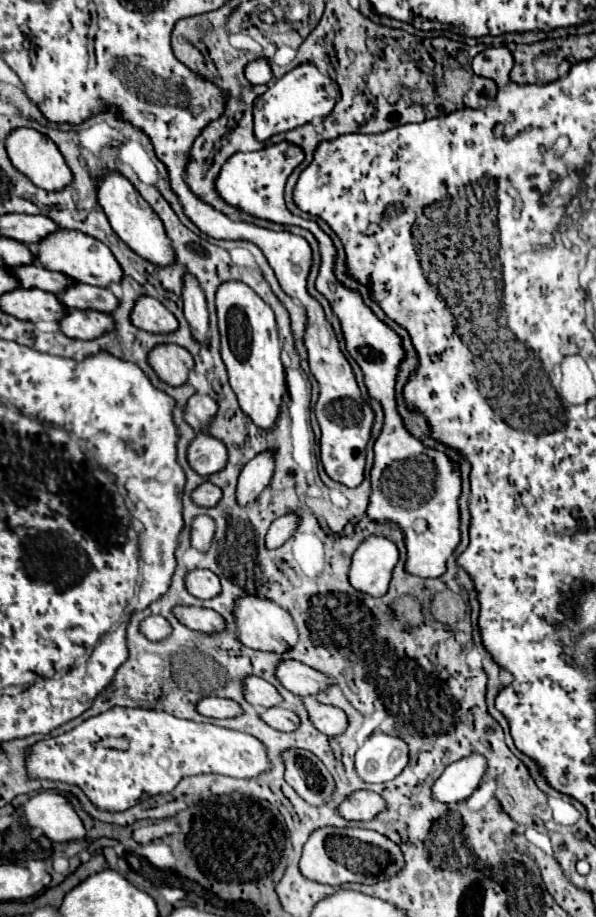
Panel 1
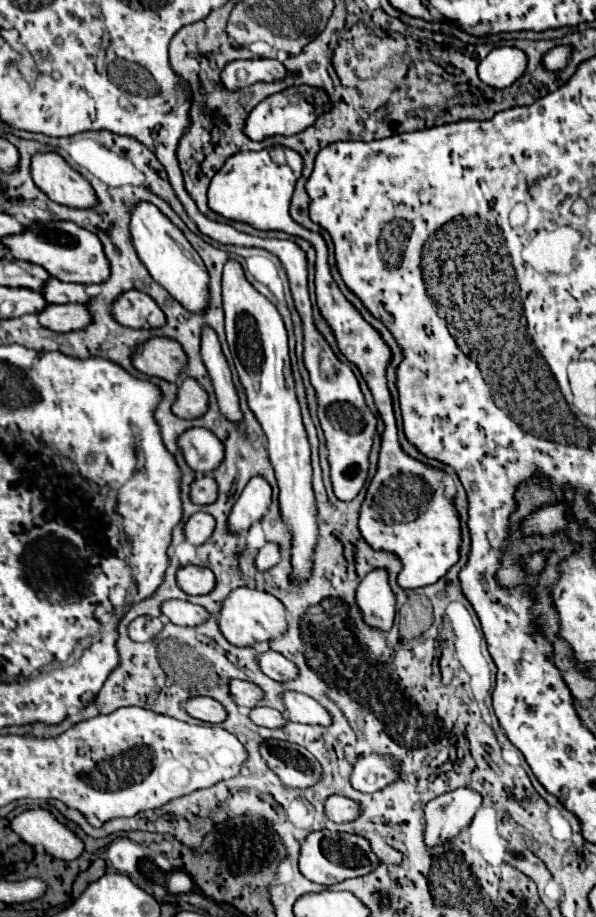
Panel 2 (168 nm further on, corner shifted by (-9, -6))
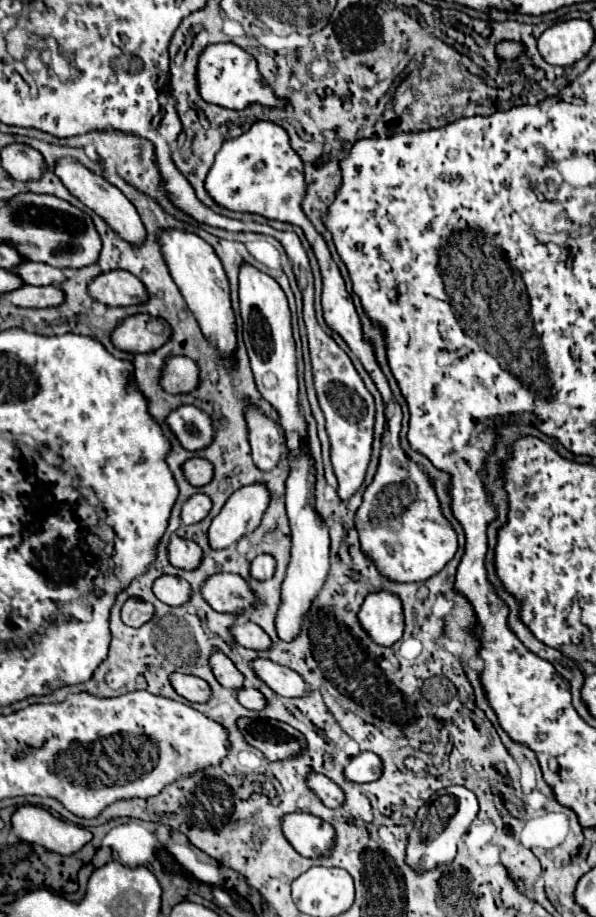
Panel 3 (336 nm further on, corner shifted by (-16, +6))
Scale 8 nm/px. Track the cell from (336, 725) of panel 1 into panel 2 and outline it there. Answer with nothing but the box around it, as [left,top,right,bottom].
[283,692,331,726]

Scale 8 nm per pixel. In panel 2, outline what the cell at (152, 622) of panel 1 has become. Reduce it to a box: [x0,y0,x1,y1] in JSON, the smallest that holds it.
[129,616,163,642]

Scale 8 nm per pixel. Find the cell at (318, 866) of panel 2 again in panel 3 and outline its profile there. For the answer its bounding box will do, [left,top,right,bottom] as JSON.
[280,812,334,858]

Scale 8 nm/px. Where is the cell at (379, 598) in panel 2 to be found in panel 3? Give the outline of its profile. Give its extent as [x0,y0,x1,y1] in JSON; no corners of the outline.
[360,592,404,646]

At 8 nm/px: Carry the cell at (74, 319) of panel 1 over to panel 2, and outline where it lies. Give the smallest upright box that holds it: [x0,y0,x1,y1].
[39,304,89,332]

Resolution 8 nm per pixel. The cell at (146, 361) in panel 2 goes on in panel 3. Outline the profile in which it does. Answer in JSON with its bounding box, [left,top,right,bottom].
[112,314,170,352]

